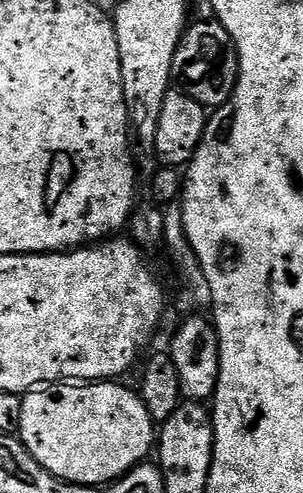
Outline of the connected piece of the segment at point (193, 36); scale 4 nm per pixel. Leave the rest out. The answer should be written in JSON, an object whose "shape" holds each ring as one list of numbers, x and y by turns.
{"shape":[[215,20,195,22,185,29,174,52,172,86,206,108,225,106,240,75,240,54,230,32,226,32,222,23]]}

